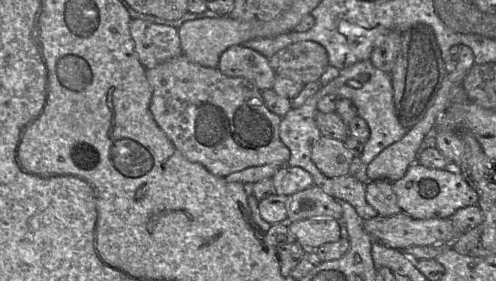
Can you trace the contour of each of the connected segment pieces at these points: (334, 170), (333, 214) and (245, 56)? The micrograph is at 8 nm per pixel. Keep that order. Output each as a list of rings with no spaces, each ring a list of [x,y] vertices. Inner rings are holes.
[[[321,136],[312,146],[311,160],[326,177],[349,175],[354,154],[343,141]]]
[[[312,186],[291,196],[288,196],[286,206],[288,215],[286,220],[282,223],[286,224],[287,226],[293,222],[309,218],[334,218],[338,220],[343,217],[344,213],[342,203],[325,193],[317,186]]]
[[[234,45],[225,50],[217,69],[230,77],[246,78],[261,91],[272,89],[277,77],[269,58],[244,45]]]

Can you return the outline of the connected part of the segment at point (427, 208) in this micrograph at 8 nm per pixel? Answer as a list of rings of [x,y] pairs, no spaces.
[[[414,163],[403,177],[393,181],[392,185],[402,213],[415,219],[449,218],[457,210],[478,205],[479,201],[476,190],[456,169],[429,168]]]

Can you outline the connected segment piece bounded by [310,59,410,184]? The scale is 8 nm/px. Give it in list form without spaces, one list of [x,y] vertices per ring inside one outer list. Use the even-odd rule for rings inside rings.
[[[363,60],[356,62],[337,72],[337,76],[323,85],[312,97],[313,111],[319,111],[318,101],[327,95],[336,95],[350,99],[357,108],[358,117],[364,119],[370,128],[370,137],[364,142],[365,147],[360,155],[361,167],[354,176],[364,184],[371,182],[366,174],[367,165],[385,148],[402,139],[410,128],[401,124],[393,100],[393,86],[391,74],[377,69],[371,61]]]

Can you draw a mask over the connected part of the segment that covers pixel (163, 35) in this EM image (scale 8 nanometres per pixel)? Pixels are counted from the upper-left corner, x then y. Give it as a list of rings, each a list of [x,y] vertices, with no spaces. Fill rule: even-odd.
[[[133,19],[130,33],[139,61],[146,69],[183,54],[177,28]]]

